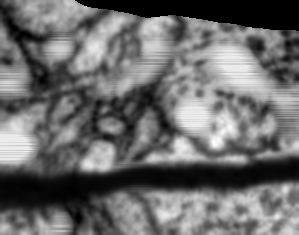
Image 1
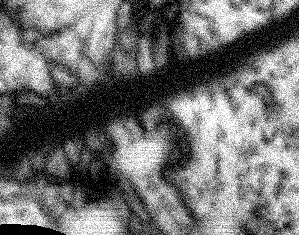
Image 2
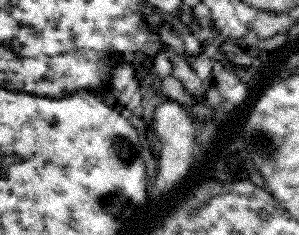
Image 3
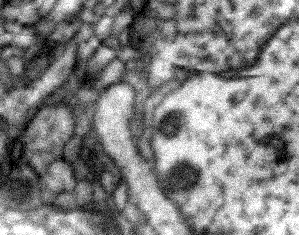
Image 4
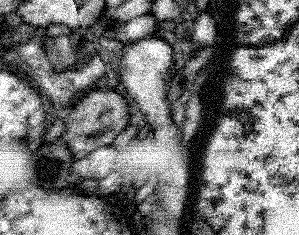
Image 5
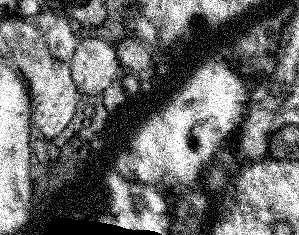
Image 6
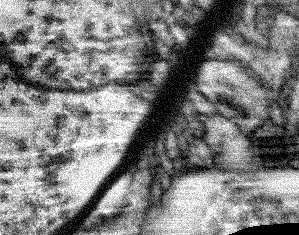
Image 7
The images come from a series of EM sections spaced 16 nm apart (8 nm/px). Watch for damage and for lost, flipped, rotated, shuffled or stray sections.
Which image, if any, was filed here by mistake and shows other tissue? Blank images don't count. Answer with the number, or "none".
6

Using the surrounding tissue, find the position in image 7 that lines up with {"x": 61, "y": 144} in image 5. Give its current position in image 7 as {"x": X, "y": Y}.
{"x": 267, "y": 125}

